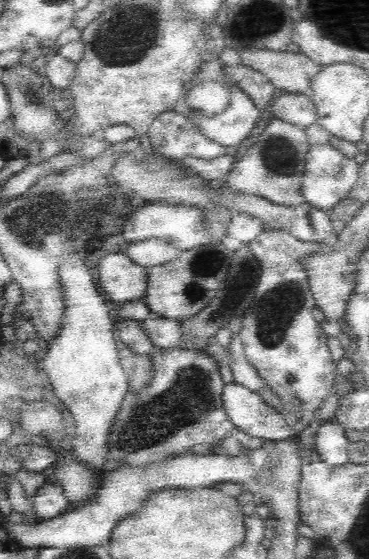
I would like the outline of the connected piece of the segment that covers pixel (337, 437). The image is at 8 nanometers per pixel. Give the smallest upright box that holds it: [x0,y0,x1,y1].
[316,423,350,467]

